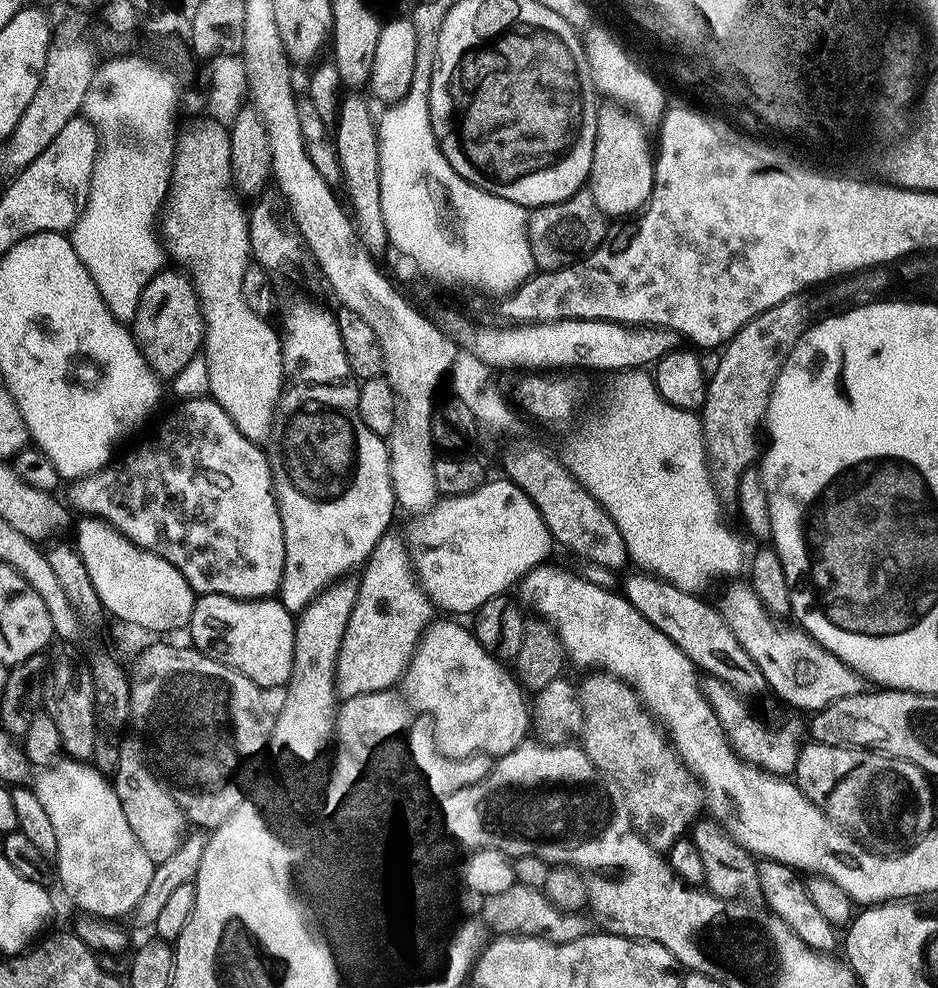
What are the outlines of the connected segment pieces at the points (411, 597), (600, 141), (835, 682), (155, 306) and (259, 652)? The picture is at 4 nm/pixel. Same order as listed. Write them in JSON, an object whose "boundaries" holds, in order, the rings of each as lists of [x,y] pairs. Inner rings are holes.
{"boundaries":[[[[396,530],[385,532],[368,556],[366,568],[372,572],[359,577],[360,593],[356,595],[356,605],[350,614],[348,629],[336,659],[336,695],[346,700],[358,694],[387,692],[399,685],[424,631],[434,619],[434,605],[421,588],[416,573],[412,571],[412,558],[408,555],[408,545],[401,533],[399,536]]],[[[604,102],[597,107],[594,154],[586,184],[598,202],[598,210],[602,210],[605,217],[635,217],[652,197],[656,161],[654,144],[648,141],[648,132],[644,123],[619,102]]],[[[747,583],[726,589],[718,603],[718,611],[726,626],[730,626],[734,638],[738,638],[742,650],[746,650],[754,666],[762,670],[765,685],[773,688],[790,707],[815,714],[838,702],[838,698],[850,698],[865,691],[864,677],[830,654],[830,650],[826,650],[803,628],[784,624],[788,622],[781,622],[772,616]]],[[[165,267],[146,286],[130,322],[130,331],[142,358],[164,382],[182,375],[191,366],[192,359],[201,355],[204,346],[204,315],[192,280],[187,272],[171,267]]],[[[197,595],[196,605],[186,629],[191,647],[222,662],[227,668],[246,674],[259,688],[283,689],[290,678],[294,662],[294,630],[296,621],[279,599],[236,600],[232,596]]]]}

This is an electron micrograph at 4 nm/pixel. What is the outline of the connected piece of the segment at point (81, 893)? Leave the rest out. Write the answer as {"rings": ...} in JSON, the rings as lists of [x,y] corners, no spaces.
{"rings":[[[64,758],[51,768],[43,769],[35,777],[34,791],[54,826],[54,838],[57,839],[54,863],[65,894],[84,911],[81,913],[96,918],[114,918],[112,916],[135,913],[136,904],[142,894],[146,894],[146,886],[150,886],[154,865],[146,850],[138,846],[130,824],[126,822],[126,814],[122,814],[115,787],[96,768],[79,760]]]}

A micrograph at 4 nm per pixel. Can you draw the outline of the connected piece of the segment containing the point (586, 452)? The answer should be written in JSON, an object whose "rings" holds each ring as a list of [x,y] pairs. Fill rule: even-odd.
{"rings":[[[625,370],[615,377],[612,389],[608,392],[608,408],[600,412],[600,421],[593,428],[584,428],[580,432],[577,440],[572,440],[568,444],[569,452],[566,455],[568,471],[581,486],[586,489],[600,503],[601,506],[614,518],[614,526],[618,526],[618,534],[622,534],[622,542],[626,542],[628,559],[637,569],[651,572],[653,576],[660,577],[661,580],[668,580],[674,586],[678,586],[687,592],[699,593],[700,588],[707,586],[711,580],[716,580],[719,576],[736,576],[746,564],[746,554],[740,545],[738,537],[732,533],[730,525],[724,521],[722,501],[716,492],[716,483],[712,480],[712,470],[708,458],[708,447],[704,444],[704,426],[701,417],[695,411],[680,409],[671,405],[659,393],[653,377],[644,370]]]}

